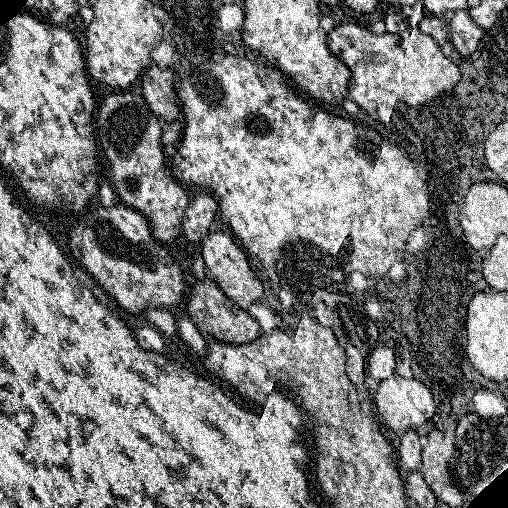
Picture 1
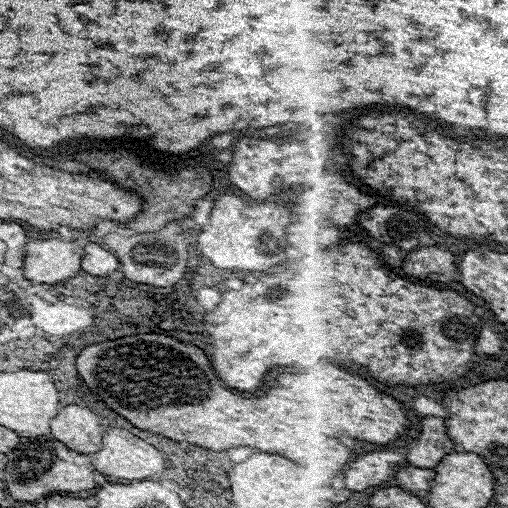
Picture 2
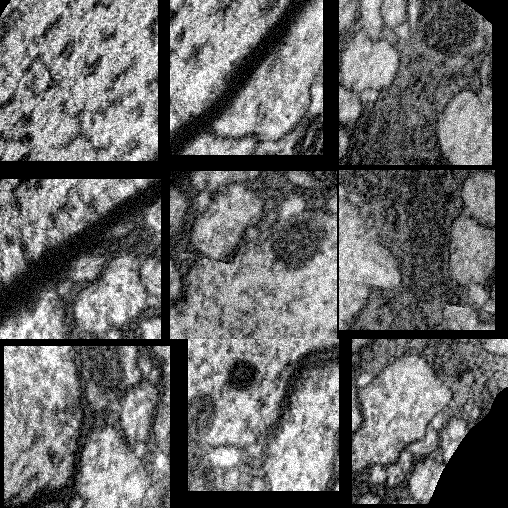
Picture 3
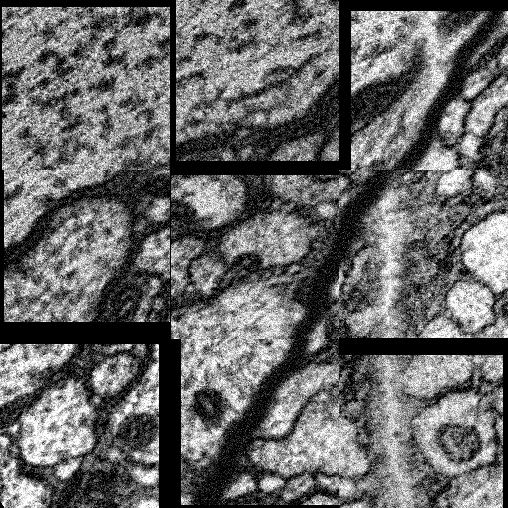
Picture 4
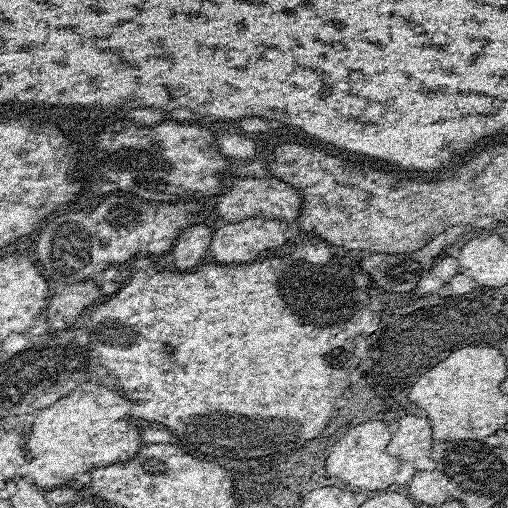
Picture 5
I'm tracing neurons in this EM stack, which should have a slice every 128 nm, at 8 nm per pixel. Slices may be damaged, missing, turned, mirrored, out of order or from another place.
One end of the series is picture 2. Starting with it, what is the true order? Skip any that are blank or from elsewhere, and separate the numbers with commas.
2, 4, 3, 1, 5

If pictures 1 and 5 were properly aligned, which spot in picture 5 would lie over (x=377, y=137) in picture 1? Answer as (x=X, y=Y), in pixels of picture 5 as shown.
(x=218, y=441)

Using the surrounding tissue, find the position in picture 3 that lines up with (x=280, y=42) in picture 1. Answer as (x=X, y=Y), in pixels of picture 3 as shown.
(x=288, y=456)

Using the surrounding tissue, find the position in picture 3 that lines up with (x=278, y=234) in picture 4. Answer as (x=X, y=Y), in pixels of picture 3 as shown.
(x=232, y=202)

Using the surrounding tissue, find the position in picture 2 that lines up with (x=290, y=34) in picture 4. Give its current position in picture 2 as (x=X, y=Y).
(x=134, y=89)

